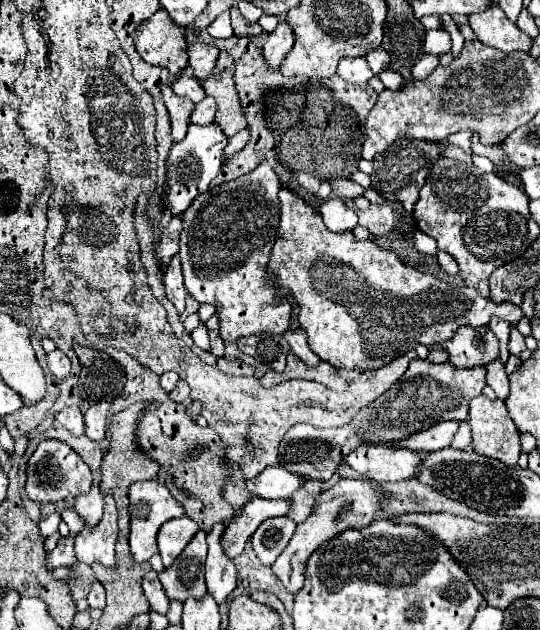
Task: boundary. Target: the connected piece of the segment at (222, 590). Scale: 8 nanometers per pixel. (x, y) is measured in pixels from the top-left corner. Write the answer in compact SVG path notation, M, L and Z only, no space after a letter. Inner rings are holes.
M223 523L215 525L213 531L207 535L209 555L205 563L205 583L207 583L207 593L213 595L217 603L223 603L237 587L237 577L235 577L237 569L221 549L223 529L225 529Z

